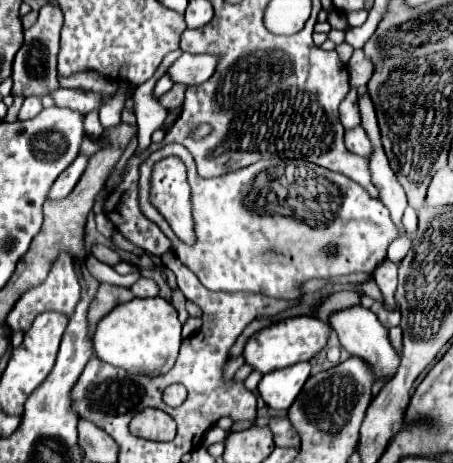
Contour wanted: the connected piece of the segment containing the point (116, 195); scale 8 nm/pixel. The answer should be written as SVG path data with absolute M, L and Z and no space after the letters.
M138 154L130 156L126 168L124 168L124 176L120 180L120 184L112 190L112 194L108 196L108 200L104 202L104 214L110 218L110 222L114 226L120 226L120 232L124 232L124 238L140 248L144 248L148 254L154 256L162 256L166 252L172 250L172 242L160 232L160 228L146 220L138 208Z

